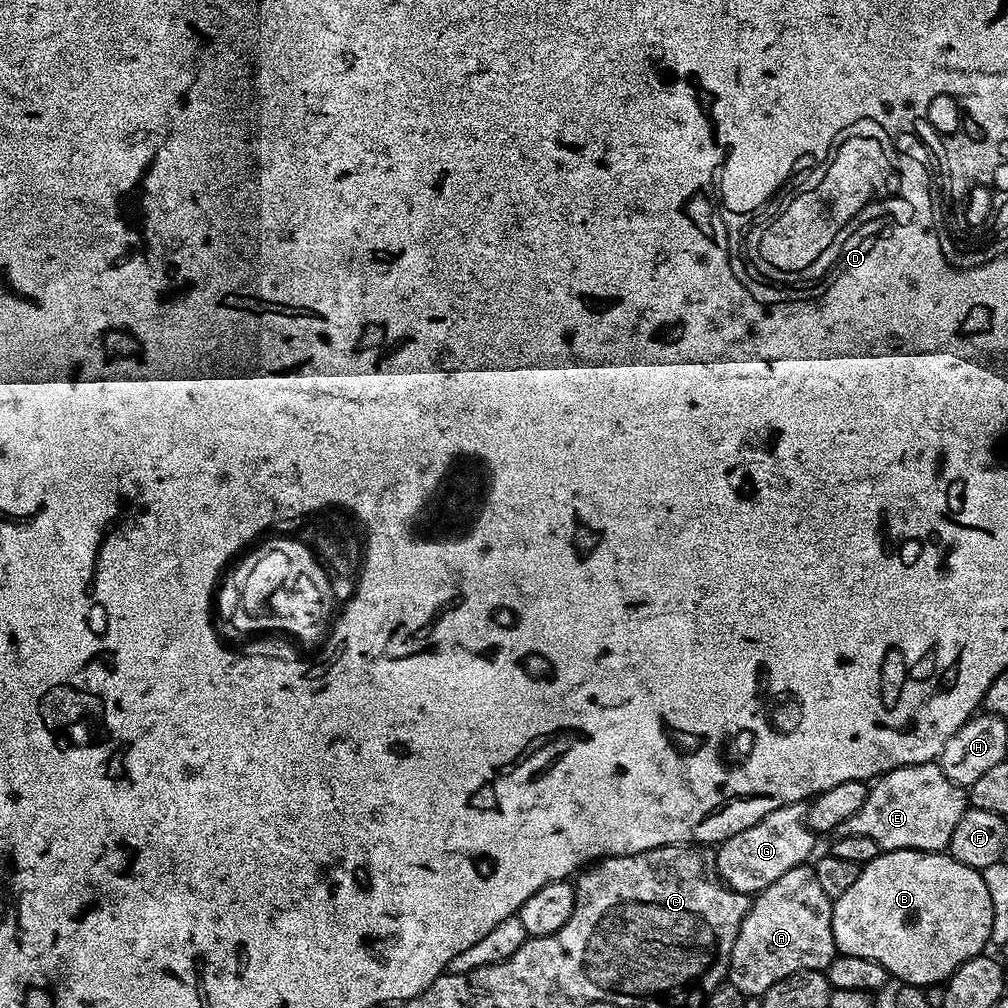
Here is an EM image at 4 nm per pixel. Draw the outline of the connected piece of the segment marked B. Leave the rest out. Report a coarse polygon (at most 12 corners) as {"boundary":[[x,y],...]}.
{"boundary":[[881,851],[832,905],[836,951],[900,984],[989,947],[977,869]]}

